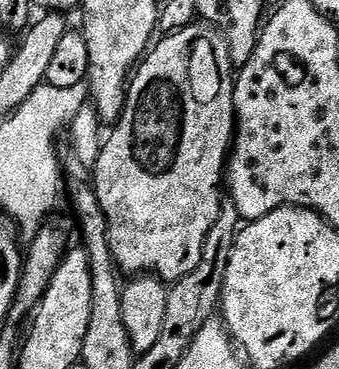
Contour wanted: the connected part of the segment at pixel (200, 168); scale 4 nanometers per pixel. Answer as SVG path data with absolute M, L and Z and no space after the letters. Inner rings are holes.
M194 22L183 30L162 35L148 49L147 55L138 63L127 84L125 109L121 111L121 119L112 125L110 134L101 145L98 162L91 174L91 183L97 190L99 206L103 206L103 214L109 223L109 245L113 257L117 260L118 269L128 274L152 274L159 280L176 282L183 279L195 266L199 266L199 258L203 258L203 246L207 242L207 234L211 234L211 226L221 213L223 203L223 177L227 172L227 161L231 155L231 145L235 139L235 102L233 101L233 85L235 83L235 65L229 53L229 44L225 41L224 32L208 22Z

